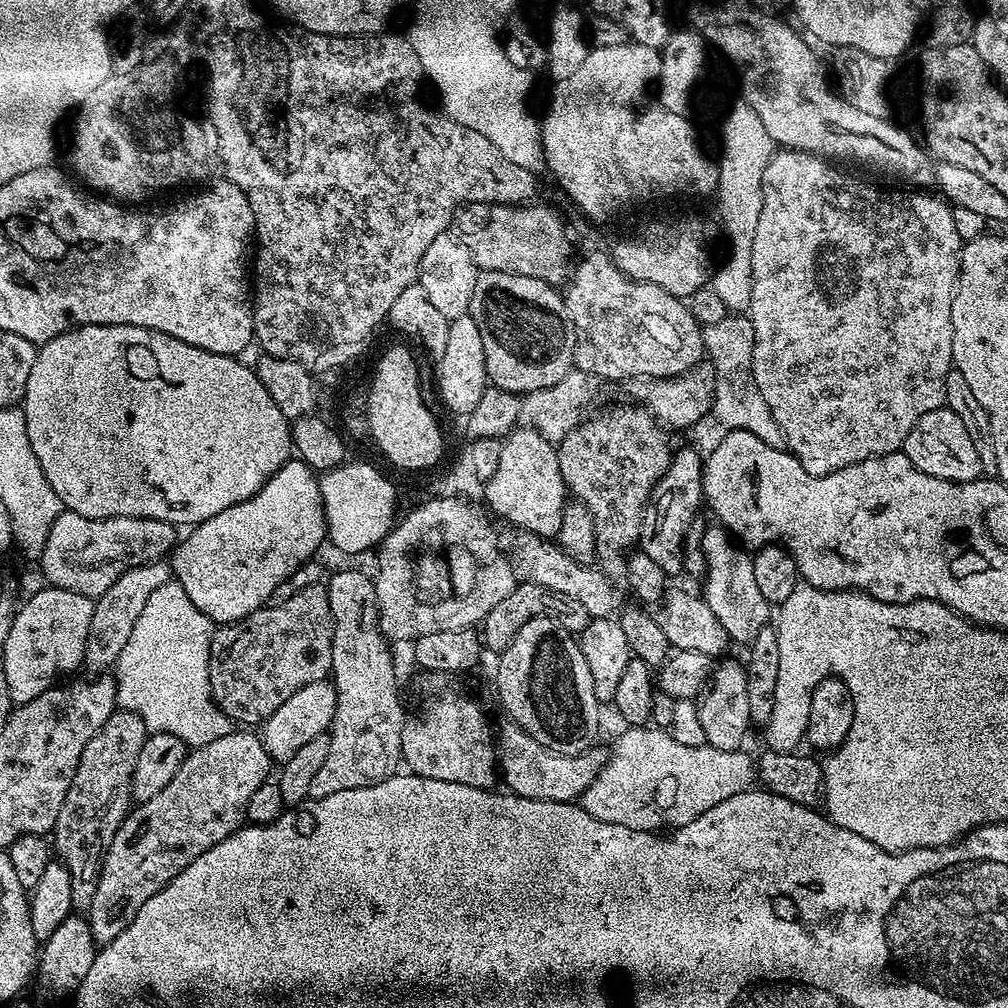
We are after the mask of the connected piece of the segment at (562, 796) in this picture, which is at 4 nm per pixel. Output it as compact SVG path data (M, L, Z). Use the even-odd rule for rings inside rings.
M505 723L505 728L498 732L496 740L496 754L498 757L498 776L503 787L511 795L531 800L545 800L546 802L579 801L580 795L594 782L600 773L600 767L606 759L605 749L593 746L586 752L579 752L577 756L561 756L552 752L546 746L534 742L530 734L526 734L517 724Z

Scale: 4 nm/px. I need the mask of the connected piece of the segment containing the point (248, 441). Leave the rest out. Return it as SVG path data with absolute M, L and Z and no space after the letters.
M82 324L73 326L69 328L68 331L55 336L50 342L39 345L36 361L33 364L33 370L30 371L30 376L26 381L26 388L22 399L22 411L26 418L26 434L30 438L30 446L34 450L34 454L42 466L42 474L46 474L46 482L50 482L54 494L58 494L61 505L63 505L67 511L73 512L74 514L82 514L86 518L94 518L95 520L114 518L115 516L133 516L134 518L161 520L173 526L181 526L180 524L195 526L201 524L206 518L214 518L214 514L222 514L222 510L226 510L233 504L237 504L254 495L256 491L272 477L272 474L277 472L277 470L287 462L294 452L290 422L284 417L282 410L278 410L274 398L270 398L266 386L262 386L262 382L256 377L255 371L253 371L251 367L240 365L234 356L214 354L210 350L202 350L198 346L190 346L186 342L182 342L178 338L174 338L165 332L156 332L153 328L143 328L142 326L134 326L133 324Z

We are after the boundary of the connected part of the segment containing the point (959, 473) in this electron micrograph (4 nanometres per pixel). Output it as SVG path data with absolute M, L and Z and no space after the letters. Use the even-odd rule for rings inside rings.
M946 406L938 410L930 410L930 414L922 414L918 422L914 422L914 430L904 440L903 453L922 474L930 474L934 478L942 478L960 485L962 482L981 479L984 460L980 457L980 448L976 445L977 437L966 430L966 422L954 414Z

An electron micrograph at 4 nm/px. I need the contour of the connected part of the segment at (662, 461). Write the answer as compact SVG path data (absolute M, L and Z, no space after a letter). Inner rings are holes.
M625 403L602 413L601 416L594 417L593 420L585 419L565 434L564 440L558 444L556 450L565 489L571 495L573 492L576 495L573 497L584 504L586 510L593 516L598 567L611 578L625 575L626 553L639 541L644 507L648 504L654 486L666 474L674 455L674 447L672 448L671 442L668 441L669 429L646 407Z

